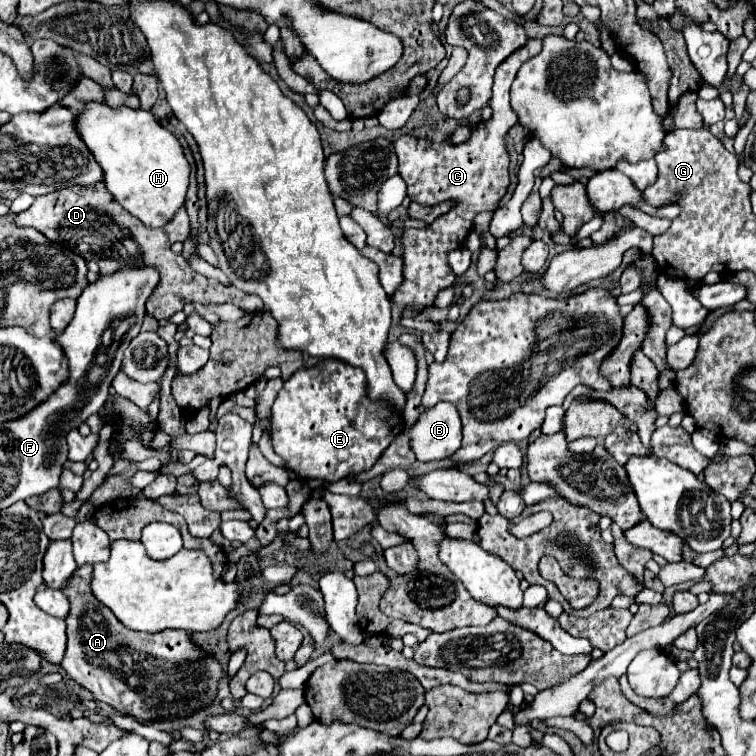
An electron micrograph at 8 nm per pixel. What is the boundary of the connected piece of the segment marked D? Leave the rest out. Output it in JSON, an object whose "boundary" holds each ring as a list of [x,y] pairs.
{"boundary":[[[98,182],[96,186],[58,188],[46,196],[38,196],[28,210],[14,214],[14,222],[20,228],[36,228],[50,242],[60,242],[68,248],[76,248],[76,252],[84,260],[98,262],[102,276],[110,276],[124,266],[150,266],[158,270],[160,282],[146,300],[146,312],[158,320],[170,318],[172,314],[182,310],[184,302],[232,302],[248,312],[262,310],[262,300],[258,296],[246,294],[234,286],[224,286],[218,280],[196,274],[182,256],[170,250],[174,242],[182,242],[190,234],[190,220],[184,206],[180,208],[180,212],[176,212],[176,216],[172,216],[170,224],[162,228],[148,228],[138,218],[122,210],[120,204],[110,196],[110,192],[106,192],[104,184]]]}

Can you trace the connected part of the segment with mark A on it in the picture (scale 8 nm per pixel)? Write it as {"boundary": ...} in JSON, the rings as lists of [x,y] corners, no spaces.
{"boundary":[[[80,566],[72,574],[72,578],[64,584],[62,592],[70,600],[70,612],[66,616],[68,624],[68,646],[66,654],[62,660],[62,668],[68,672],[70,678],[74,678],[80,686],[90,690],[96,700],[106,702],[114,706],[122,714],[136,716],[138,720],[156,720],[156,718],[176,718],[176,716],[186,716],[210,700],[216,698],[216,684],[224,676],[222,666],[210,658],[208,654],[202,654],[192,640],[190,632],[186,630],[166,630],[166,632],[136,632],[126,628],[122,622],[116,620],[116,616],[100,604],[92,592],[90,592],[90,566]]]}

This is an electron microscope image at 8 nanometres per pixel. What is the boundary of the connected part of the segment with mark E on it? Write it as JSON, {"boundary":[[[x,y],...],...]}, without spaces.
{"boundary":[[[334,358],[320,360],[312,368],[300,368],[294,372],[294,376],[284,382],[276,396],[270,420],[272,446],[274,452],[284,460],[286,468],[296,472],[300,480],[322,480],[328,484],[370,470],[396,434],[400,434],[406,426],[400,414],[396,416],[384,404],[374,404],[366,398],[366,376],[360,368]]]}

